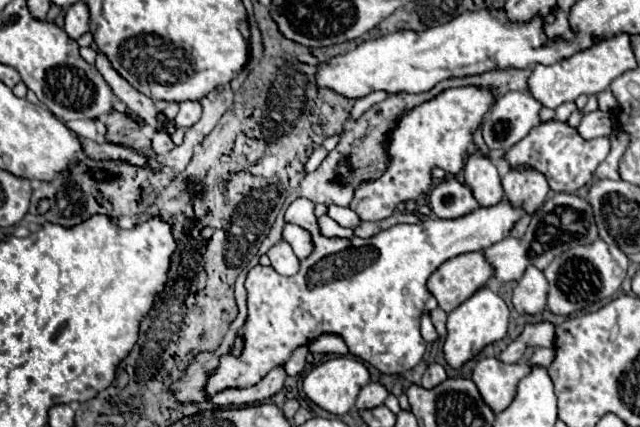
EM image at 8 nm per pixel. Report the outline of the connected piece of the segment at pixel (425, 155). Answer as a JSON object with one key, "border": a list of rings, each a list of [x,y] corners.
{"border":[[[460,87],[460,89],[448,89],[448,91],[440,93],[438,97],[434,97],[432,101],[422,103],[420,107],[412,109],[410,113],[406,113],[400,119],[400,123],[394,129],[394,133],[390,135],[392,163],[390,163],[388,171],[374,183],[362,183],[356,189],[356,193],[354,193],[350,209],[364,221],[386,219],[386,217],[390,217],[394,213],[394,209],[396,209],[396,205],[400,201],[404,201],[404,199],[420,199],[420,197],[426,197],[430,193],[430,187],[432,187],[430,171],[434,167],[446,169],[446,173],[450,173],[450,175],[456,175],[458,171],[462,171],[462,167],[464,167],[462,155],[466,157],[466,153],[470,149],[470,143],[472,143],[472,133],[480,125],[484,115],[490,111],[492,103],[494,103],[494,99],[492,99],[490,91],[480,89],[480,87]]]}

